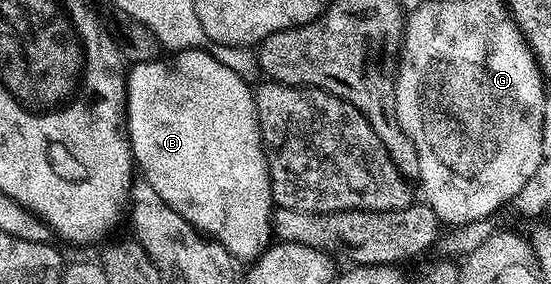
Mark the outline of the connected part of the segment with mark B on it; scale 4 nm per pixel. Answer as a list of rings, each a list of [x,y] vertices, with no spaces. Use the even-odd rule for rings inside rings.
[[[194,49],[192,51],[178,51],[170,54],[169,59],[158,57],[146,63],[135,63],[128,68],[125,80],[125,117],[127,120],[127,138],[129,148],[133,151],[133,161],[136,170],[143,178],[190,224],[204,231],[210,238],[216,239],[224,245],[238,261],[256,261],[265,252],[265,248],[271,243],[271,220],[273,217],[274,201],[271,193],[271,181],[269,180],[269,166],[265,160],[265,148],[261,145],[261,130],[257,120],[257,110],[253,100],[254,88],[239,77],[239,73],[231,73],[227,65],[215,61],[207,49]]]

